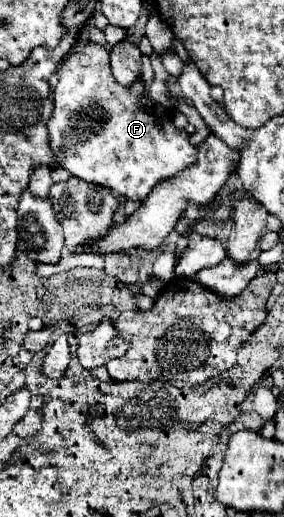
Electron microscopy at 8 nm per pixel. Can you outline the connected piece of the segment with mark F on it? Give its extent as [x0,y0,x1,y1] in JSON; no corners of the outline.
[47,42,197,202]

